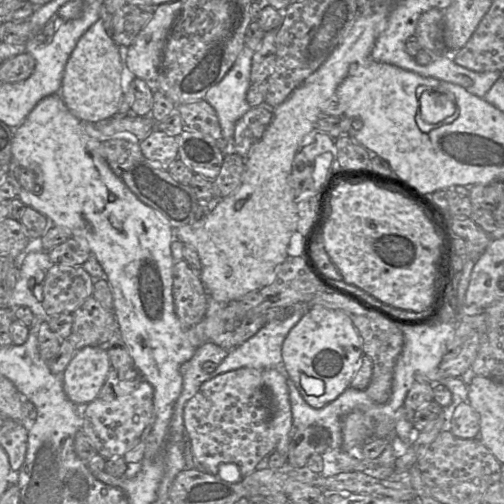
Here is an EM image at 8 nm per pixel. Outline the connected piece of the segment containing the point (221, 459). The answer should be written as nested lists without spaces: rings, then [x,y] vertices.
[[[239,368],[204,382],[184,409],[186,439],[198,468],[218,475],[222,464],[233,463],[239,467],[240,477],[256,470],[260,461],[276,448],[270,416],[262,370]]]

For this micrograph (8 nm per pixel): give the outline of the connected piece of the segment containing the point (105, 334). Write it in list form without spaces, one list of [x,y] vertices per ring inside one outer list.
[[[90,296],[73,313],[73,324],[69,335],[75,352],[86,346],[104,347],[117,329],[113,311],[105,309]]]

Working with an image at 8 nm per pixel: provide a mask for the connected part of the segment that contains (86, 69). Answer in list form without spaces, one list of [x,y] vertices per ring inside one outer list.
[[[102,19],[97,20],[79,39],[64,69],[60,95],[68,110],[82,122],[99,122],[118,113],[121,105],[123,69],[122,51],[106,29]]]

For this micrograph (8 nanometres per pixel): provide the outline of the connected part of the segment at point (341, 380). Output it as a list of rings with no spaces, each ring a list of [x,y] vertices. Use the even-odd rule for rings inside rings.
[[[322,306],[307,310],[289,331],[282,346],[287,376],[313,408],[323,408],[350,387],[363,355],[362,338],[350,318]]]

